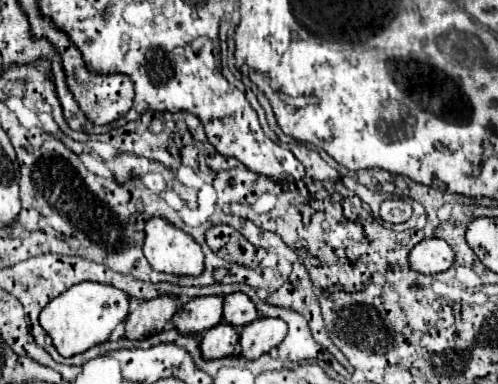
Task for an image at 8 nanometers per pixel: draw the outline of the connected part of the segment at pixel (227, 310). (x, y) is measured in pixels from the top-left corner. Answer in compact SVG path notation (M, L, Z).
M244 292L224 296L224 320L232 326L246 326L258 318L254 302Z

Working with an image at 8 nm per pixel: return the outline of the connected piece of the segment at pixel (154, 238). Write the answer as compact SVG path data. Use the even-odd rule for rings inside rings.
M150 218L144 232L144 256L154 270L186 276L198 276L204 270L200 244L166 218Z

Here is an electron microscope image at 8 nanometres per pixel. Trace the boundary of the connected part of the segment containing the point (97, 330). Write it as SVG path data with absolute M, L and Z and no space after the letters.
M80 282L62 292L40 312L40 324L52 336L56 350L68 358L100 342L106 342L112 330L118 324L126 322L128 312L130 312L130 298L128 294L124 294L124 290L98 282Z

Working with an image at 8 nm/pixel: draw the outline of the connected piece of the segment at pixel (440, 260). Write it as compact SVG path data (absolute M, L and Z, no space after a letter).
M424 238L412 248L410 266L420 274L438 274L454 264L454 250L446 240Z

